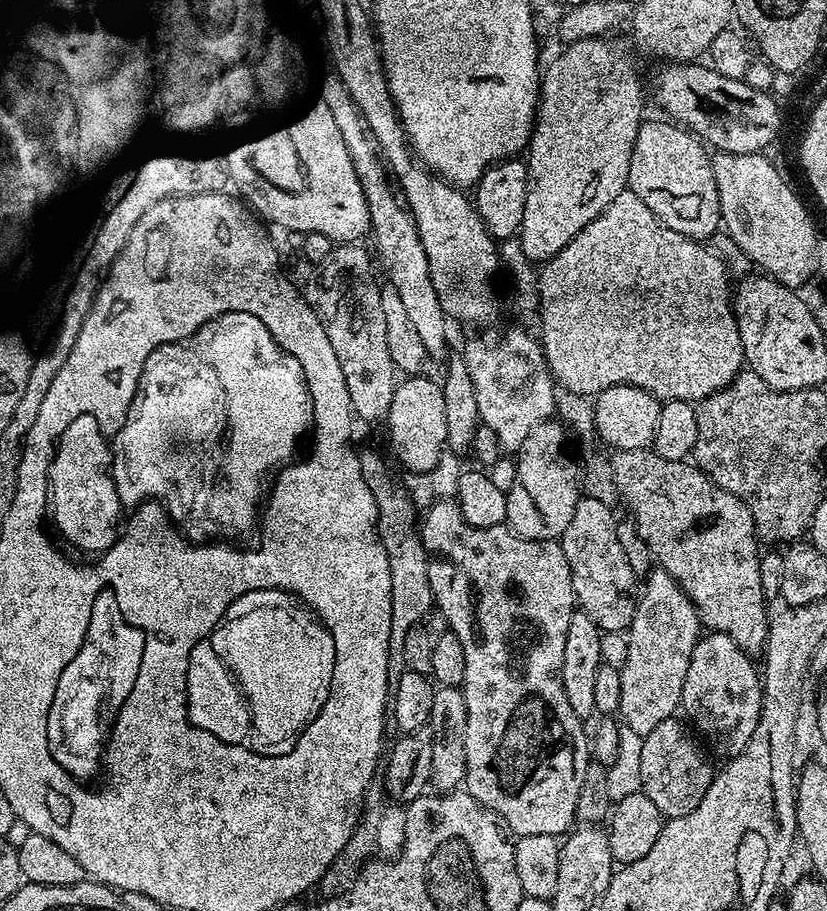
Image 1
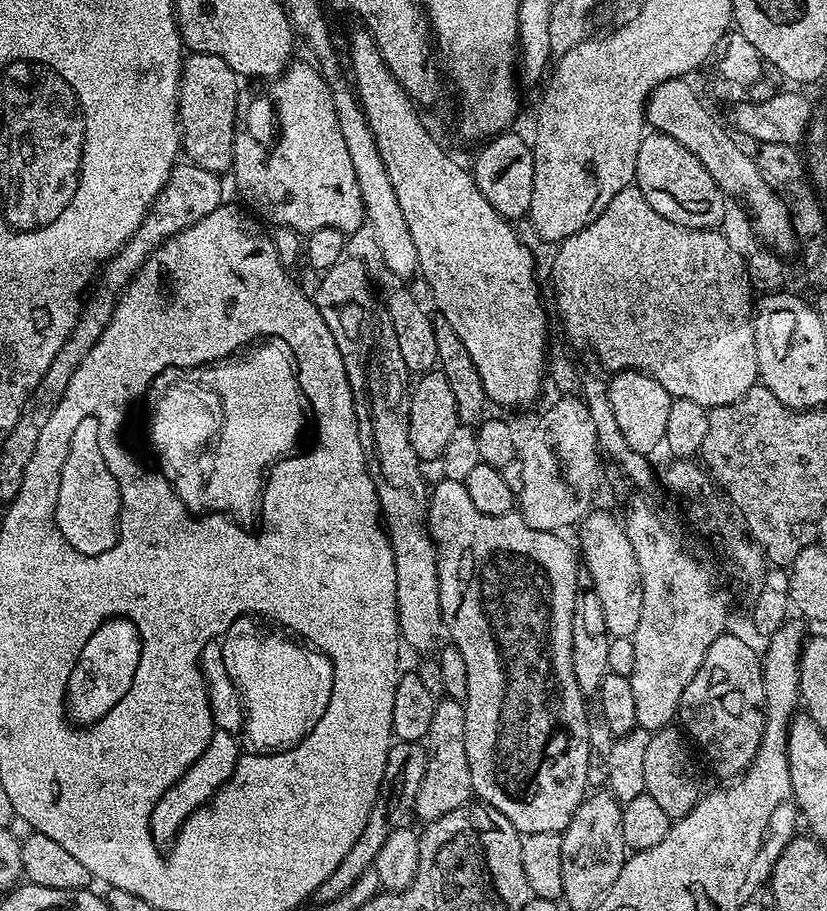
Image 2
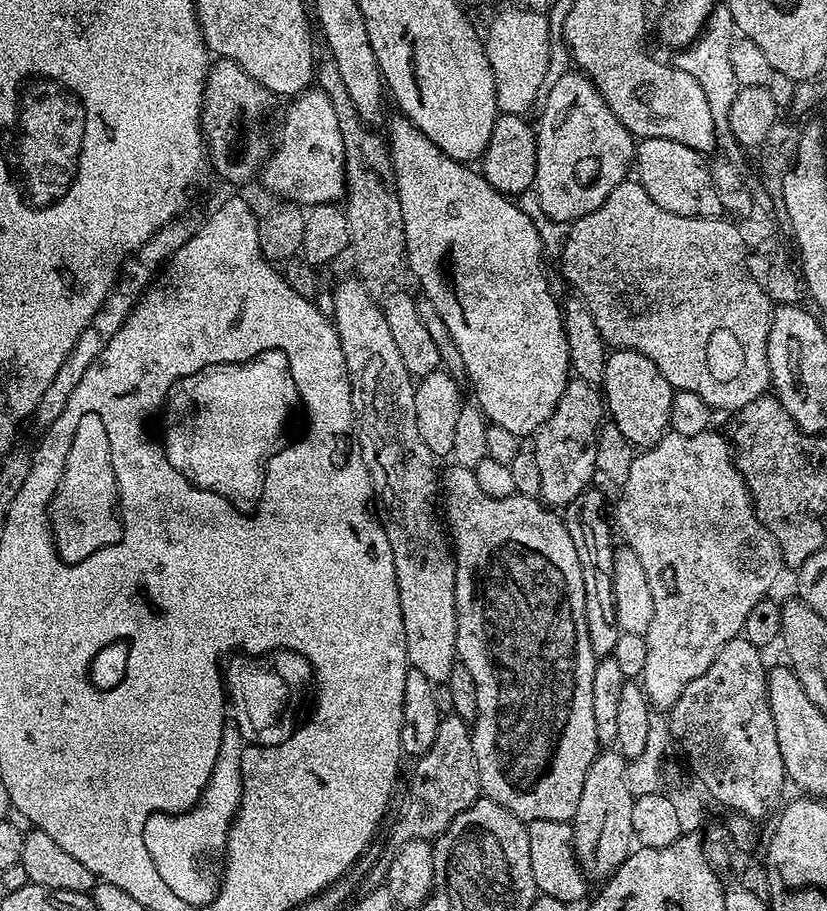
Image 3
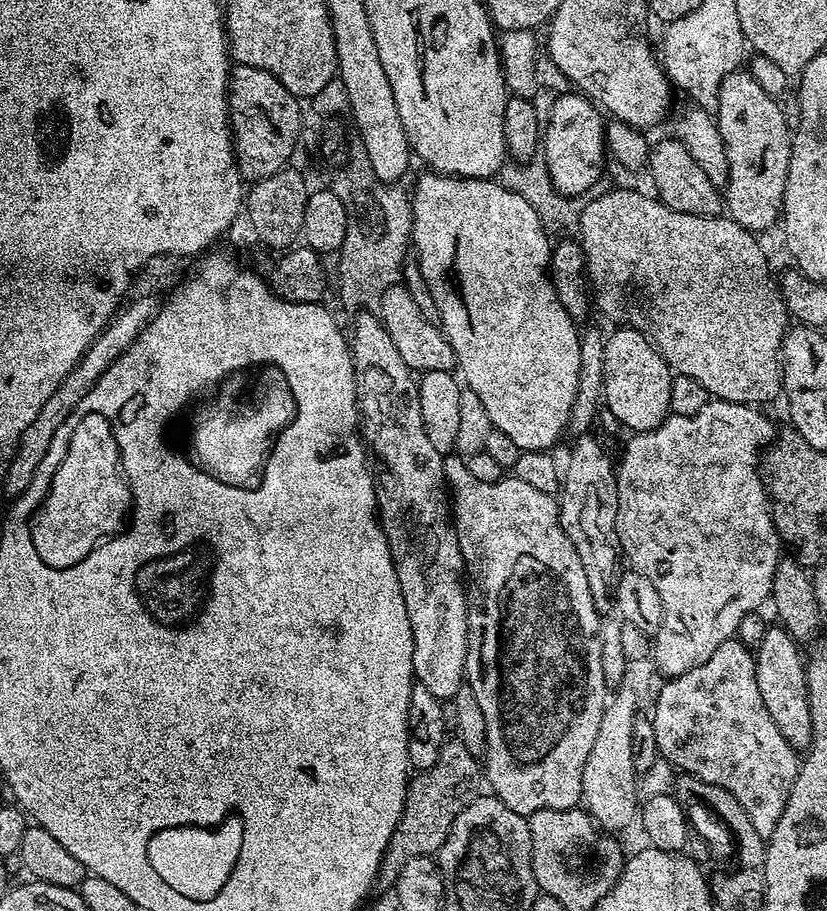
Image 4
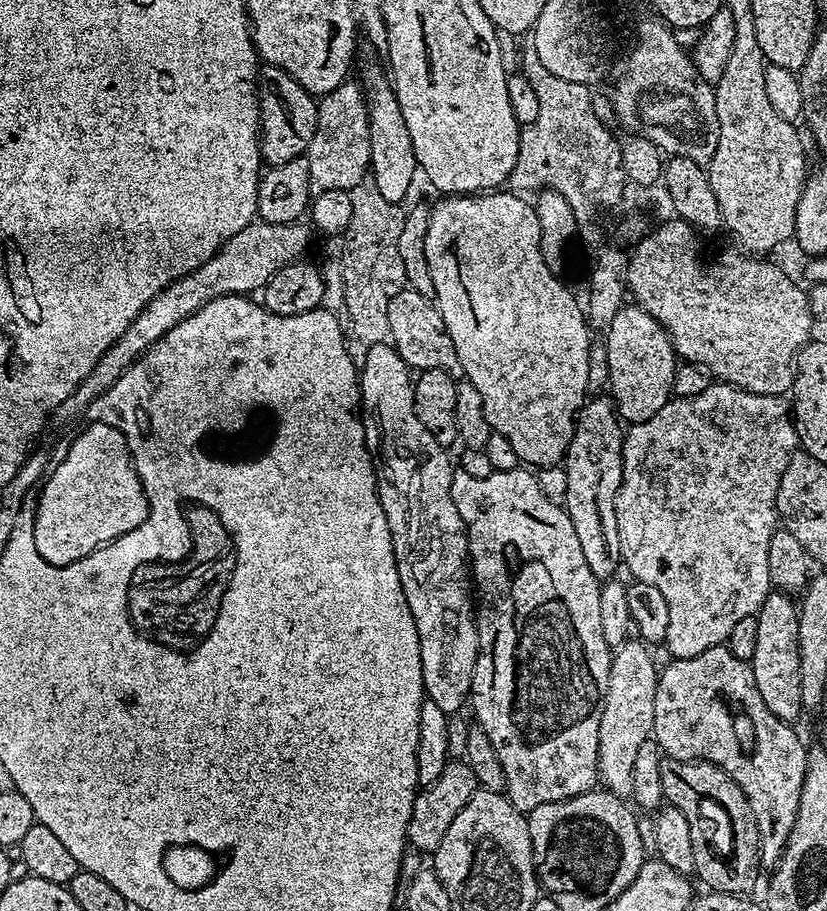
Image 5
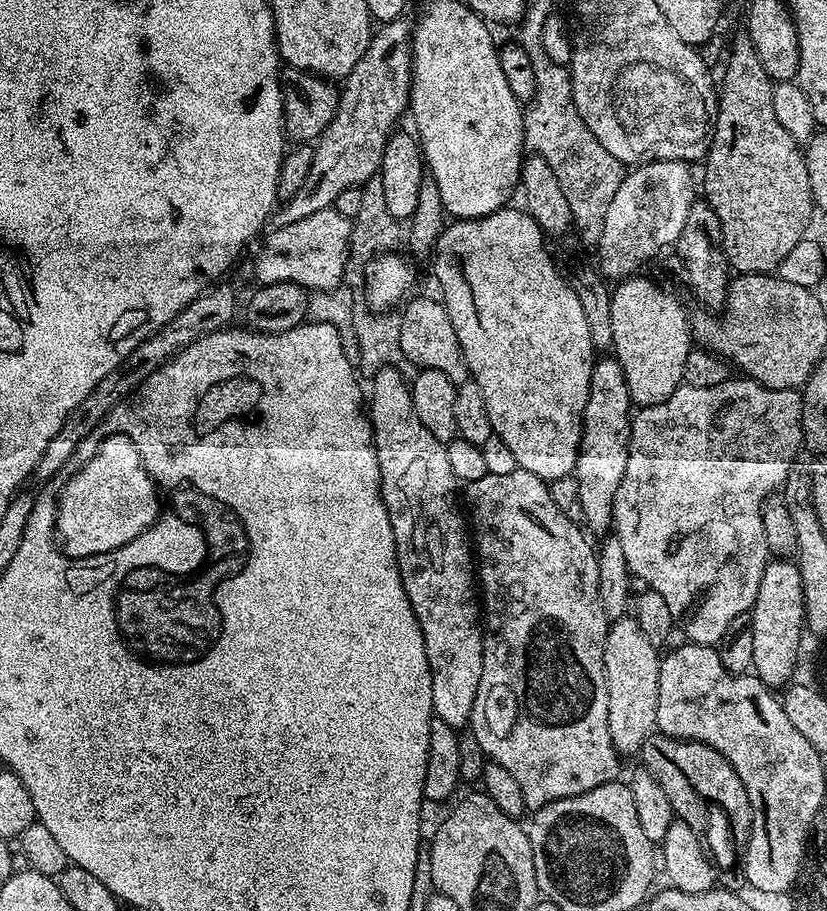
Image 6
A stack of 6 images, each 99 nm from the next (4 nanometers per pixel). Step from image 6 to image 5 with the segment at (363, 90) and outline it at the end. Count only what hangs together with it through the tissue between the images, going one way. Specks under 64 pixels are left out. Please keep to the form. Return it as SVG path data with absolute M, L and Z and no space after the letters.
M356 82L339 84L330 94L319 97L316 105L316 129L314 138L310 138L310 146L306 153L309 162L309 190L312 196L322 194L326 190L346 190L351 192L358 182L362 182L372 166L370 162L370 134L368 133L368 113L364 106L364 94Z

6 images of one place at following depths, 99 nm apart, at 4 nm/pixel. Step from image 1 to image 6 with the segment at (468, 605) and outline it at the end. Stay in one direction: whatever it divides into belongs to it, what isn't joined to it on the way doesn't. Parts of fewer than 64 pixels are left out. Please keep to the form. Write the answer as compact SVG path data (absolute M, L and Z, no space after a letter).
M519 470L511 472L510 474L488 474L482 478L478 478L478 482L467 485L466 492L468 492L468 508L472 511L472 520L470 516L470 528L474 533L474 556L478 561L478 588L482 593L482 620L486 625L484 634L484 657L482 658L482 682L478 682L478 694L474 698L474 710L472 711L472 719L470 721L470 733L474 739L477 740L478 745L480 745L484 751L484 755L487 759L491 761L491 763L503 766L504 769L518 781L518 786L522 789L525 809L535 810L555 800L570 798L578 794L586 794L586 790L594 790L594 786L609 784L612 780L617 779L617 777L621 775L619 772L622 757L620 753L617 752L614 742L610 738L610 726L608 725L608 695L606 694L606 674L604 673L604 643L606 642L606 634L608 633L610 621L602 610L602 602L598 598L597 549L594 547L594 544L592 548L591 542L587 540L589 537L586 535L585 529L581 527L577 521L566 518L566 514L562 514L562 510L558 510L558 506L554 503L554 498L552 497L552 489L549 481L538 478L534 474L521 472Z

